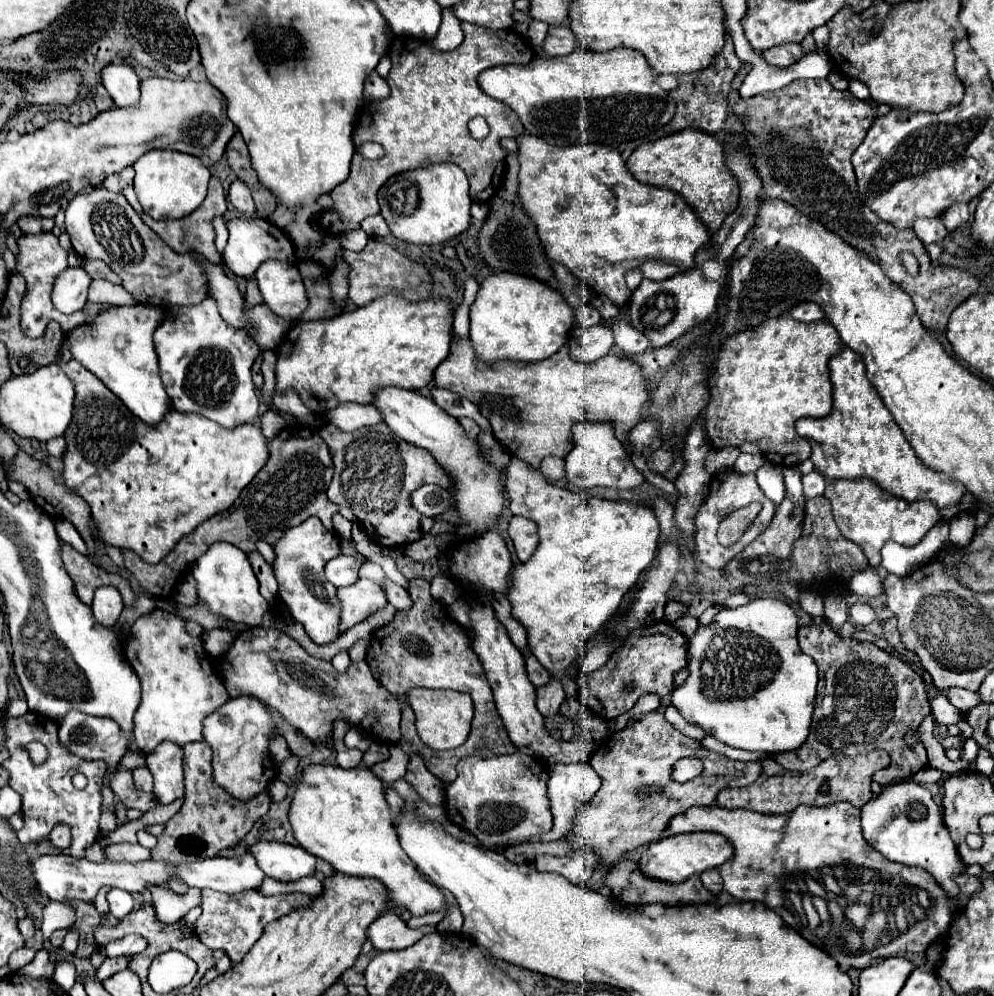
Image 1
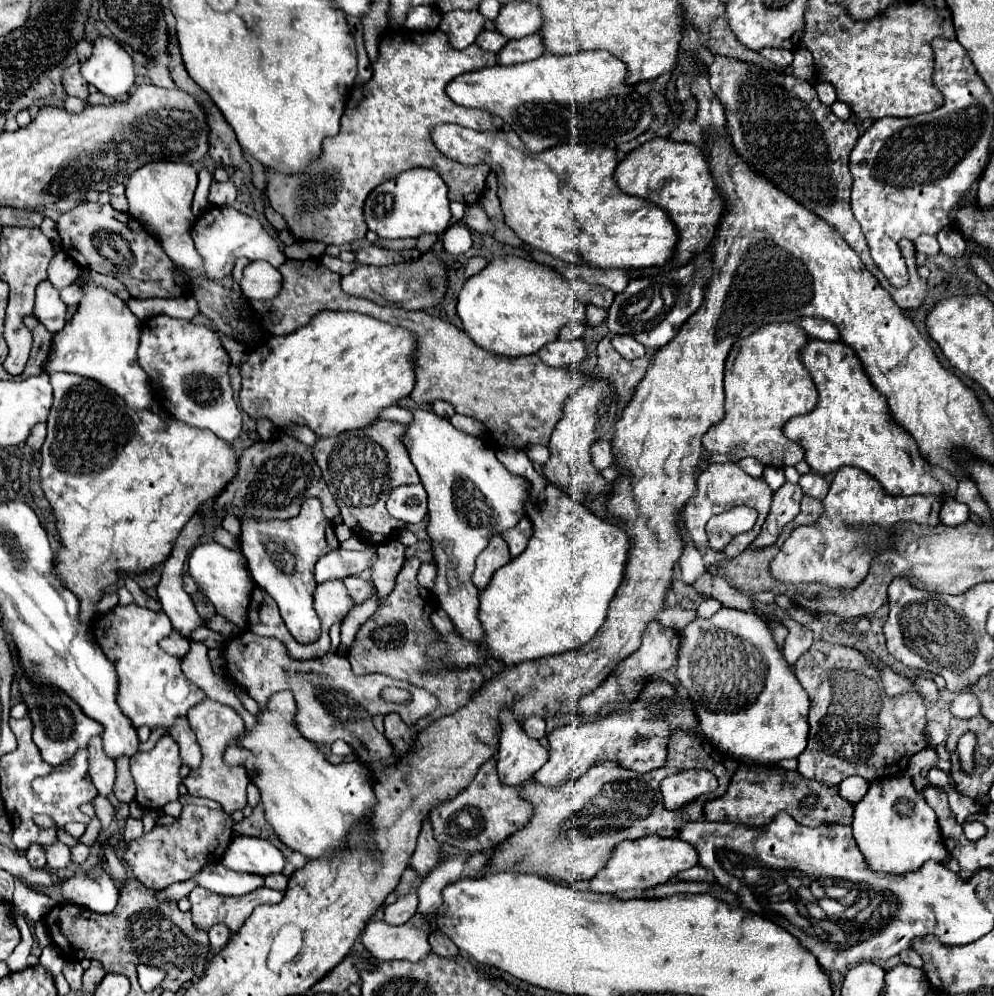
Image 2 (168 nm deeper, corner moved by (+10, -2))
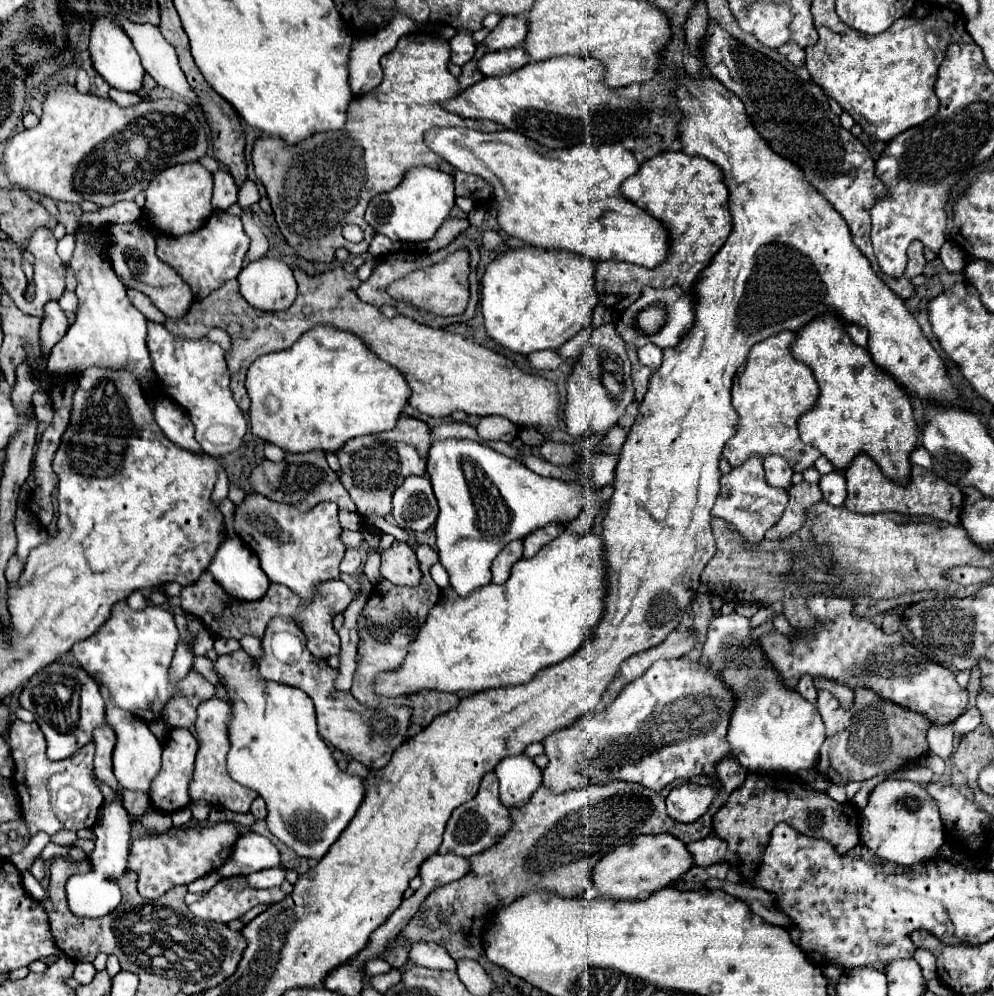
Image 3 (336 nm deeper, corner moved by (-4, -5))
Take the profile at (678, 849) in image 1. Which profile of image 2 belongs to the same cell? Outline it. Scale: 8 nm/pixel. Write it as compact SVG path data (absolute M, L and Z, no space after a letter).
M642 837L638 841L624 841L614 851L614 857L606 863L606 869L598 873L590 881L590 891L594 893L618 893L628 889L648 889L656 885L668 883L672 877L676 877L680 871L692 869L698 865L698 851L694 845L678 839L678 837Z

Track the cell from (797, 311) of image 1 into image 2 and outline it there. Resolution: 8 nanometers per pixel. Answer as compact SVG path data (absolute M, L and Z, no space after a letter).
M800 317L798 325L810 337L816 337L816 339L822 339L822 341L838 341L838 329L830 321L826 321L826 319L820 319L820 317Z

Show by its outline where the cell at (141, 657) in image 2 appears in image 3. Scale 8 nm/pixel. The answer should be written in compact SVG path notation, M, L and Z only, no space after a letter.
M126 600L112 606L110 620L90 638L72 646L76 662L106 688L114 704L136 718L146 722L160 718L164 704L178 688L168 682L168 668L176 650L178 630L174 616L158 606L148 606L142 612L134 612Z

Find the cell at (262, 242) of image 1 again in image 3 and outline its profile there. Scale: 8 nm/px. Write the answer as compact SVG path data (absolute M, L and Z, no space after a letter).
M214 212L200 230L182 234L178 238L164 236L154 226L146 226L146 230L152 232L156 238L158 258L176 268L176 272L180 272L180 276L192 286L196 300L206 298L220 284L236 278L242 270L244 256L250 246L250 238L244 234L240 216L232 216L228 212Z

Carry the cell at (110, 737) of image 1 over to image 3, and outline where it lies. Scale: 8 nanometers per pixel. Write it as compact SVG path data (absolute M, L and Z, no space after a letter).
M54 662L40 672L36 672L20 694L22 708L30 710L40 724L46 742L48 758L64 760L80 750L84 744L92 742L92 730L104 724L104 696L96 680L82 668L68 662Z

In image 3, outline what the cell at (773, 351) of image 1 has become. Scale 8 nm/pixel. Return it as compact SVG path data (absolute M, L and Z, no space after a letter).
M780 332L754 344L736 384L732 386L732 406L738 414L738 424L736 434L724 444L722 452L732 468L744 464L746 458L756 454L762 458L778 454L788 460L794 472L804 472L814 466L820 456L816 448L804 446L804 442L798 440L796 420L814 406L820 390L812 370L804 362L794 360L790 354L794 336L794 332Z

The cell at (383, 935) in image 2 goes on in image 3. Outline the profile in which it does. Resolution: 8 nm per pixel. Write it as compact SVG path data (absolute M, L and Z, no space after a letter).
M432 942L414 944L410 950L410 960L432 970L456 970L456 960L446 952L446 948Z

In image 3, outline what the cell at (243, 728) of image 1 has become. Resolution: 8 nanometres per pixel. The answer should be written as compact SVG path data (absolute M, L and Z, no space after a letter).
M210 698L198 706L198 718L196 718L198 752L196 752L194 778L188 786L188 796L190 796L190 800L206 800L210 806L228 808L232 812L248 812L252 800L258 794L250 788L244 788L242 784L236 784L224 768L226 766L226 754L228 754L228 732L226 732L228 720L230 720L230 704L226 700Z

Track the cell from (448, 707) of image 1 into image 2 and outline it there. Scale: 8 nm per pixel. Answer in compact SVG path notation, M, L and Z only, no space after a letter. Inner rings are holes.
M244 631L238 637L232 637L224 645L224 659L228 659L228 671L234 681L246 689L246 693L258 703L268 705L270 697L280 691L292 691L296 699L296 715L294 721L302 737L318 745L332 745L334 741L342 739L358 753L362 763L372 763L382 757L392 755L392 745L388 739L378 733L372 725L374 713L390 713L396 711L402 715L406 725L416 725L418 719L428 717L438 709L438 699L428 693L426 689L414 687L404 681L390 679L386 675L354 675L346 657L336 653L328 653L320 659L310 661L294 661L288 657L286 647L270 637L254 635L252 631ZM384 687L400 687L412 693L412 701L404 705L384 703L380 701L380 693ZM364 703L364 705L362 705ZM364 707L364 709L362 709Z

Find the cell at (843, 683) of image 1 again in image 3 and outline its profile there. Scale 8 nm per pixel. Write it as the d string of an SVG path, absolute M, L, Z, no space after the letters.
M818 690L816 708L826 726L826 742L820 750L818 772L830 782L862 782L876 774L886 774L902 768L910 760L918 760L928 752L926 732L930 728L924 716L908 712L898 704L880 700L872 690L854 690L856 700L850 710L844 710L828 690Z

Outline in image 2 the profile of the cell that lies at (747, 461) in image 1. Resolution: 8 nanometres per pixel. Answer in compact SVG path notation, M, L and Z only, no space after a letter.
M744 457L744 459L740 459L738 461L738 467L740 469L744 469L748 475L752 475L752 477L762 477L762 469L764 469L764 465L760 463L760 461L756 461L754 457Z

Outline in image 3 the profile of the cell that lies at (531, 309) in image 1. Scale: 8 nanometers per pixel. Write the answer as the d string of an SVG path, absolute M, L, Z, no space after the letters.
M524 246L506 250L496 256L482 276L482 300L480 310L488 336L500 346L516 354L532 354L536 350L556 350L576 332L590 326L593 310L598 304L598 292L594 288L596 266L590 258L572 254L568 250L544 250L536 246Z

